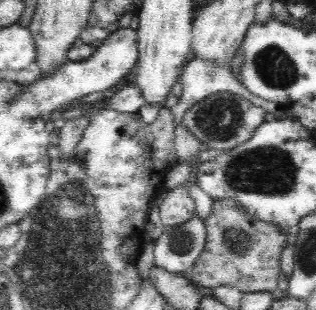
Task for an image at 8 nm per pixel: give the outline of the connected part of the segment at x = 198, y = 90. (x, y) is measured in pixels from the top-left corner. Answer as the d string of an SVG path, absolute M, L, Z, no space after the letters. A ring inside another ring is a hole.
M189 59L182 69L179 80L183 86L182 95L178 99L177 104L170 109L170 112L175 116L175 124L183 122L185 111L187 111L191 105L214 93L222 91L237 94L254 104L259 104L271 119L288 119L294 117L294 112L292 110L285 111L279 107L278 103L265 101L265 99L253 95L243 84L242 86L241 84L238 84L233 77L233 74L230 72L229 67L226 65L207 64L207 62Z

